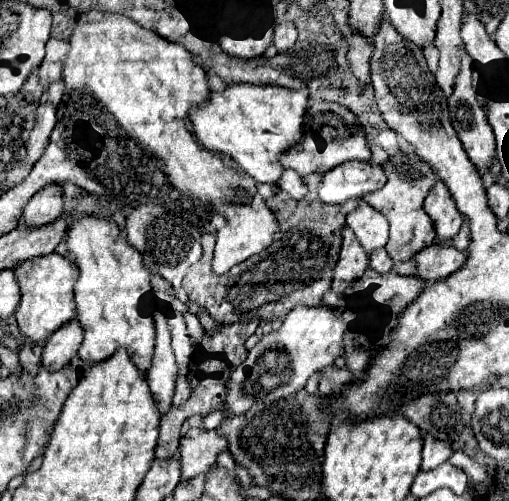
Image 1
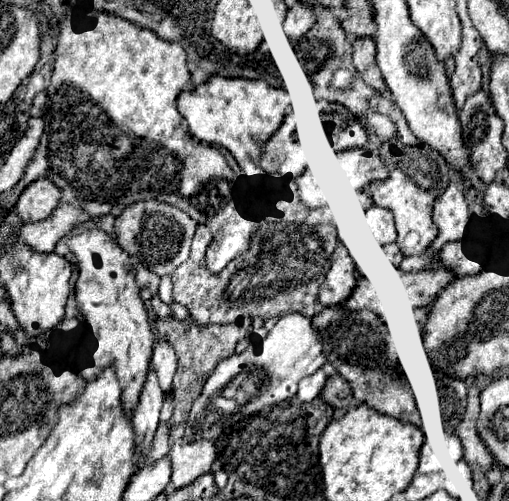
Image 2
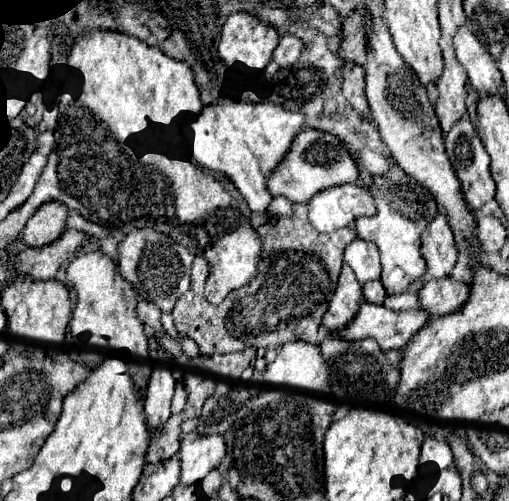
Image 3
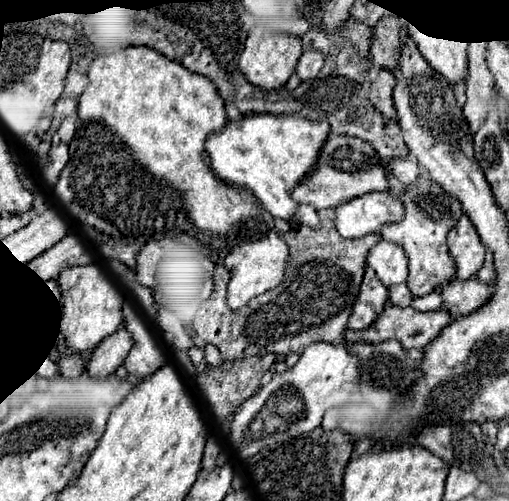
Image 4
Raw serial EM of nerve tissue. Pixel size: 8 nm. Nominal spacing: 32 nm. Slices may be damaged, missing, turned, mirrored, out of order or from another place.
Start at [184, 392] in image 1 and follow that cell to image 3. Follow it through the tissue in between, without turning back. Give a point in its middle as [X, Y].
[180, 400]

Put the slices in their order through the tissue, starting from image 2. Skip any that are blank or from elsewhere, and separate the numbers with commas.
2, 3, 4, 1

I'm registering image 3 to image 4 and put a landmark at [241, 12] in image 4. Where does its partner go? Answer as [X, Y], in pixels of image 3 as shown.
[218, 0]

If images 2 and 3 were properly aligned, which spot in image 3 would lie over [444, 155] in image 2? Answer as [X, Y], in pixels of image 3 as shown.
[432, 187]

